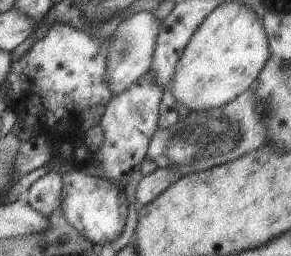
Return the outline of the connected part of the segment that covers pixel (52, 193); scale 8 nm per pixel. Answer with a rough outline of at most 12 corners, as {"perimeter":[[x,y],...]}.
{"perimeter":[[50,171],[27,190],[43,216],[60,207],[61,176]]}

